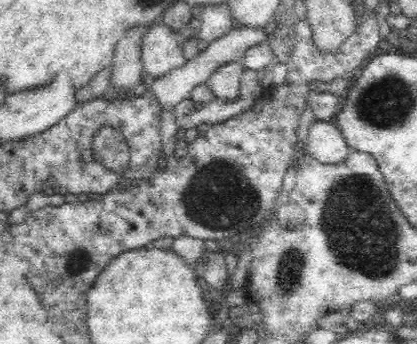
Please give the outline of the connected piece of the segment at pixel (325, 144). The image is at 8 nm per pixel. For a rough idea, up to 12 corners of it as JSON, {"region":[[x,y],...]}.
{"region":[[309,125],[307,150],[323,164],[351,152],[339,129]]}

